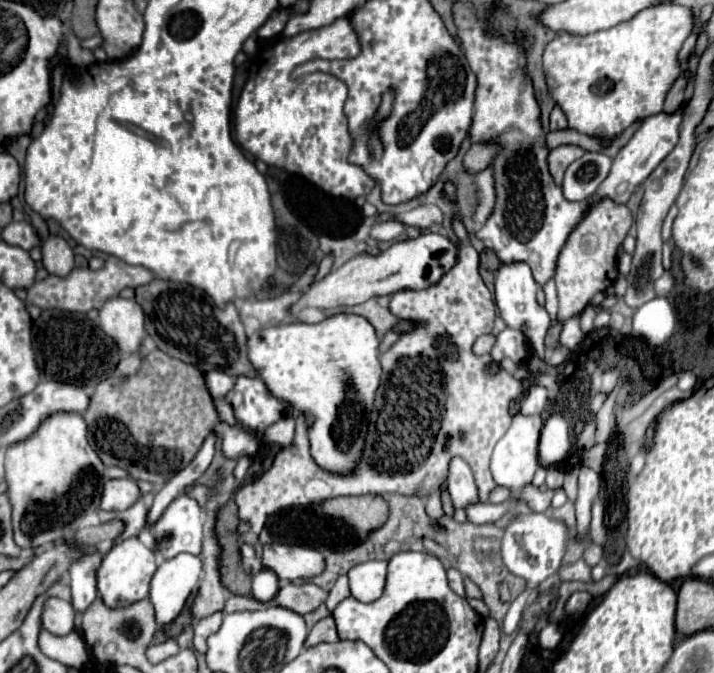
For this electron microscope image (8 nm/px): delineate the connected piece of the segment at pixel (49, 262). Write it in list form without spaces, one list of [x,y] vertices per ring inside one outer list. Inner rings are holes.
[[[51,235],[47,241],[43,241],[43,267],[49,275],[65,277],[73,269],[73,249],[67,245],[63,237]]]

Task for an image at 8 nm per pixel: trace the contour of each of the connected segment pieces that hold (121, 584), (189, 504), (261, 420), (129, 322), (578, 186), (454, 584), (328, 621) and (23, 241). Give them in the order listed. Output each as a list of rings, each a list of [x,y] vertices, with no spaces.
[[[129,537],[117,545],[103,557],[103,563],[97,573],[97,589],[99,595],[103,597],[105,605],[117,609],[117,607],[127,607],[135,601],[141,601],[149,595],[149,583],[159,567],[159,559],[153,549],[145,547],[137,537]]]
[[[183,493],[169,503],[155,523],[149,525],[149,531],[155,541],[161,541],[155,547],[161,559],[171,559],[183,551],[199,555],[203,531],[201,507]]]
[[[239,377],[235,387],[227,393],[225,399],[233,405],[235,417],[245,427],[251,427],[251,429],[265,429],[265,427],[277,423],[283,417],[283,409],[285,409],[285,405],[269,393],[269,389],[267,389],[267,385],[263,383],[261,377]]]
[[[111,297],[99,309],[99,327],[115,339],[123,355],[135,353],[145,337],[143,309],[135,299]]]
[[[585,153],[581,159],[569,165],[563,179],[563,195],[569,201],[583,201],[597,191],[607,173],[611,171],[611,159],[605,153]]]
[[[451,569],[451,571],[447,571],[447,575],[449,575],[449,585],[451,585],[451,589],[453,589],[455,593],[459,593],[461,597],[465,597],[465,589],[463,589],[463,577],[461,577],[461,573],[459,573],[457,569]]]
[[[325,617],[325,619],[321,619],[321,621],[309,631],[309,637],[307,637],[307,641],[305,641],[305,647],[313,647],[313,645],[323,643],[323,641],[333,643],[333,641],[337,641],[337,639],[339,639],[339,637],[337,637],[337,629],[335,629],[333,617]]]
[[[11,221],[7,227],[3,227],[3,241],[9,245],[23,247],[25,251],[31,251],[31,247],[41,247],[41,239],[35,231],[31,245],[31,225],[27,221]]]

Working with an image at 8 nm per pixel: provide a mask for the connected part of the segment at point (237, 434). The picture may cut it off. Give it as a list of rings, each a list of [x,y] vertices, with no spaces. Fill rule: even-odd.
[[[217,423],[213,429],[221,441],[223,441],[223,453],[225,457],[241,457],[241,455],[255,455],[259,451],[259,439],[253,433],[239,431],[235,427],[229,427],[227,423]]]

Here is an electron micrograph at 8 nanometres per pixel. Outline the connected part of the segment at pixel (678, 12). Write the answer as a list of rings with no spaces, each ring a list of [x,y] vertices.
[[[671,3],[643,9],[631,21],[619,23],[607,31],[589,35],[559,33],[559,37],[555,37],[545,49],[543,67],[549,93],[567,115],[569,127],[583,135],[599,139],[603,147],[609,147],[615,137],[619,137],[635,121],[657,115],[663,109],[663,101],[669,89],[679,79],[679,51],[683,47],[683,41],[691,35],[693,23],[695,15],[689,7]]]

